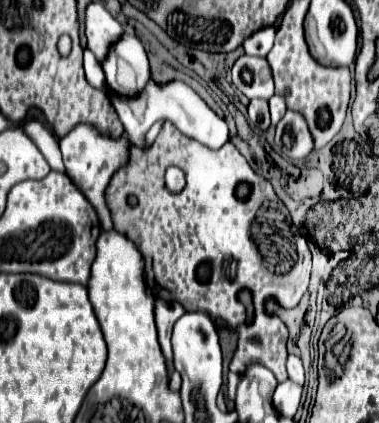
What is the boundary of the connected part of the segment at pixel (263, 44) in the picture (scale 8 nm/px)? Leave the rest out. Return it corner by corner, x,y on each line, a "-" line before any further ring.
265,27
263,31
257,31
255,35
247,37
243,43
243,49
247,55
259,55
265,57
273,47
273,27

